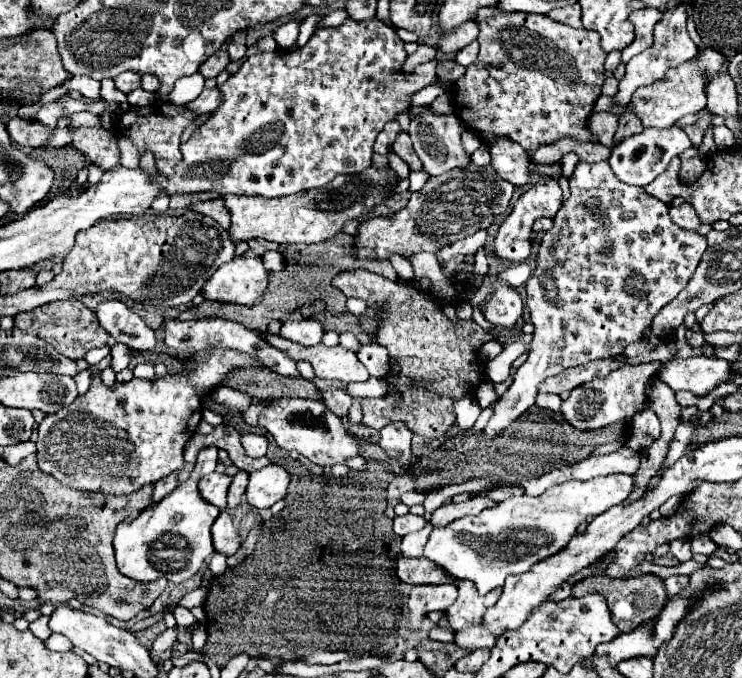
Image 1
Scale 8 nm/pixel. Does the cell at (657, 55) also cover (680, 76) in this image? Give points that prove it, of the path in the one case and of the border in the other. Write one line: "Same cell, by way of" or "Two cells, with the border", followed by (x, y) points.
Two cells, with the border (630, 108), (631, 99), (635, 91), (662, 79), (669, 69), (693, 60), (700, 53), (701, 49)

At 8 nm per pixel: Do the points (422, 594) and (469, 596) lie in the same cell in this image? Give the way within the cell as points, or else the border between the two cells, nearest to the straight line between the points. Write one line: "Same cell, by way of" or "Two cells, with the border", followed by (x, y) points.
Two cells, with the border (446, 612), (446, 610), (451, 605), (453, 605), (453, 603), (455, 603), (455, 601), (457, 600), (458, 587), (456, 586), (456, 584)

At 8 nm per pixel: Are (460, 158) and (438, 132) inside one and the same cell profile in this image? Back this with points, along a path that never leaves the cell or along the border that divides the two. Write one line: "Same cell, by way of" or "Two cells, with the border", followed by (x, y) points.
Same cell, by way of (460, 157)

